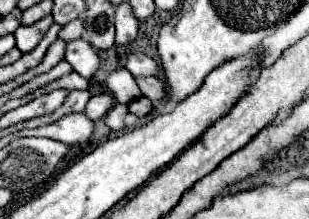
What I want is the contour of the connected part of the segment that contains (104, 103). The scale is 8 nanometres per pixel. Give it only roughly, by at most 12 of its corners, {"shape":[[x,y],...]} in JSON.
{"shape":[[110,93],[92,97],[86,105],[86,115],[98,121],[114,105]]}

